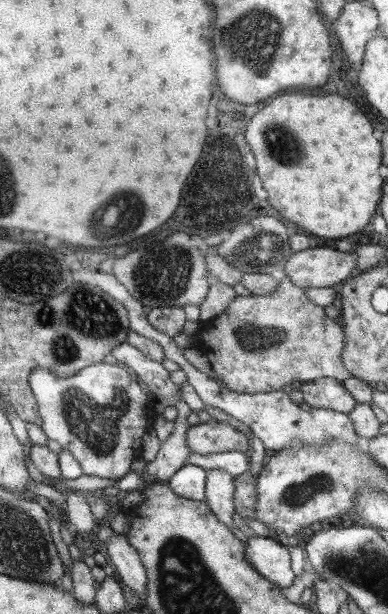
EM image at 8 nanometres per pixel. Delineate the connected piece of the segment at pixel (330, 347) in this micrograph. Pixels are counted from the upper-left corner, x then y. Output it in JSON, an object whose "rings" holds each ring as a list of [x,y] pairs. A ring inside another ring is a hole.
{"rings":[[[285,276],[277,284],[277,290],[265,296],[250,294],[237,295],[233,302],[227,305],[225,311],[210,321],[200,324],[197,344],[198,349],[209,359],[213,372],[228,390],[238,394],[256,394],[282,390],[292,382],[308,383],[317,379],[333,378],[337,381],[348,380],[352,374],[348,372],[342,357],[346,336],[343,328],[325,316],[323,307],[311,300],[306,289],[295,286],[289,276]]]}

